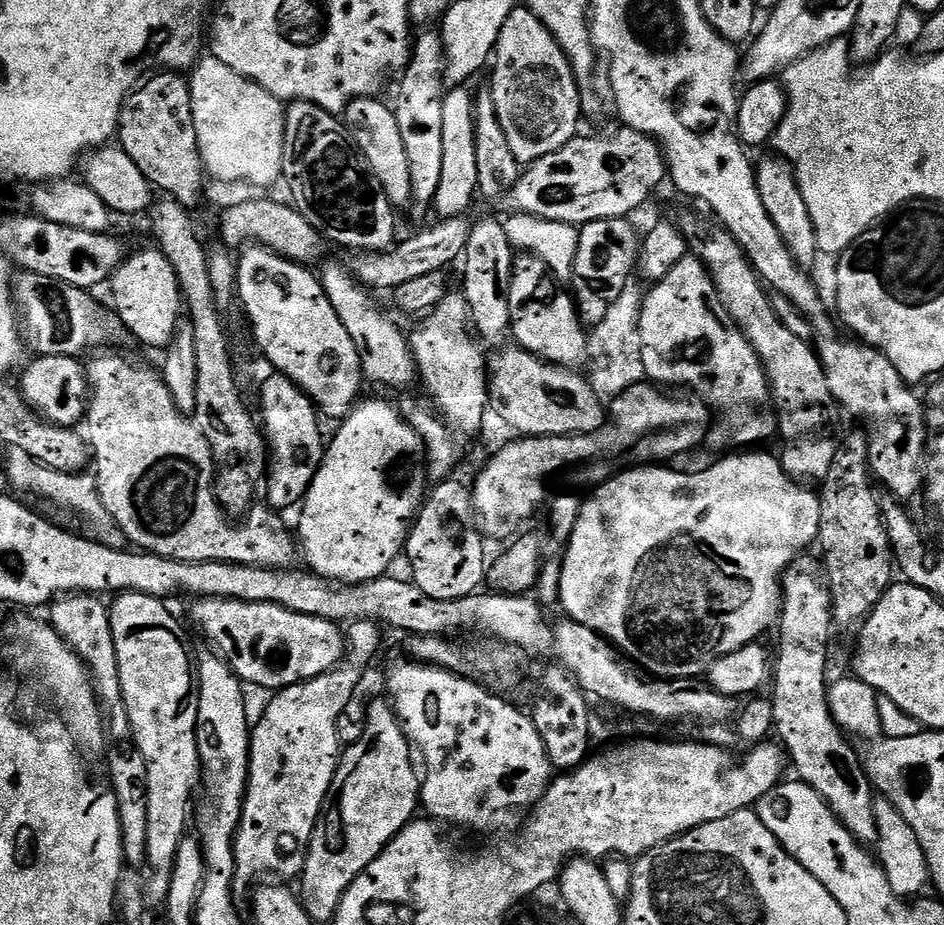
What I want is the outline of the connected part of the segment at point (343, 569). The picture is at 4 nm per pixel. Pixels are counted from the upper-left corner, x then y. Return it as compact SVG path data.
M361 399L353 407L347 416L339 421L340 429L336 432L336 437L327 441L324 449L324 461L320 464L320 469L314 474L312 484L308 487L308 493L304 495L300 512L300 536L298 532L298 548L302 553L302 560L305 560L307 567L311 569L320 579L338 584L365 584L371 580L379 580L381 576L389 575L392 563L402 556L405 551L405 540L408 539L410 525L417 517L421 509L422 501L426 496L426 472L422 465L426 460L424 443L422 438L413 430L412 425L392 404L387 404L384 400L367 400Z

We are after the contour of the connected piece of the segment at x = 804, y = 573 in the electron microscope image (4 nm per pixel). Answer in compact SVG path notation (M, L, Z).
M805 554L800 556L792 565L788 568L787 572L782 577L782 607L780 610L780 622L778 625L778 632L781 632L780 636L780 660L778 656L778 663L774 668L774 685L776 689L770 693L770 699L772 702L772 709L774 710L774 718L772 719L774 725L775 735L778 737L779 743L782 745L787 759L796 767L798 780L801 784L808 784L817 792L823 800L830 806L830 810L840 821L842 826L846 826L846 830L850 832L852 837L858 841L859 844L865 846L872 846L879 841L880 835L878 834L878 822L874 818L874 806L876 805L877 797L874 795L874 789L870 781L868 781L868 775L864 773L864 766L862 763L862 756L859 751L855 752L852 749L853 741L849 739L847 735L838 727L836 719L832 716L832 711L828 705L828 689L830 687L830 681L828 681L828 643L832 640L832 628L834 629L834 621L832 619L832 596L828 592L828 581L824 575L824 570L819 559L816 560L812 557L812 554Z

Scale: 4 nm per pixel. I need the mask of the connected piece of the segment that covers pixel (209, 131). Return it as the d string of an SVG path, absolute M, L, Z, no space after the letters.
M204 58L191 69L188 80L190 102L192 103L194 130L200 147L201 162L209 177L225 180L232 184L235 180L249 180L252 184L272 184L284 175L284 114L285 105L271 96L253 80L230 70L214 58Z

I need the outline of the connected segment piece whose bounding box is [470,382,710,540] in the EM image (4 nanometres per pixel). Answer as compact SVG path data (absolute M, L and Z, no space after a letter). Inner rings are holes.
M643 382L641 384L632 385L625 389L619 397L617 397L610 404L610 419L605 423L603 428L600 428L597 432L583 432L580 436L525 436L523 438L512 438L505 448L500 448L492 457L488 460L488 465L481 470L476 476L476 485L472 484L470 491L472 496L472 511L475 512L475 519L478 521L478 528L485 537L497 536L498 539L504 540L516 527L519 526L523 520L528 520L536 511L540 508L540 503L549 499L550 493L548 494L548 476L573 476L580 484L592 484L591 486L599 486L604 483L605 480L612 479L614 475L615 466L619 460L632 460L628 462L635 462L640 466L648 466L653 462L672 462L675 456L680 456L683 452L688 452L696 443L705 440L710 432L710 408L707 403L699 395L687 394L688 396L676 396L671 400L667 396L663 387L657 386L651 382Z

